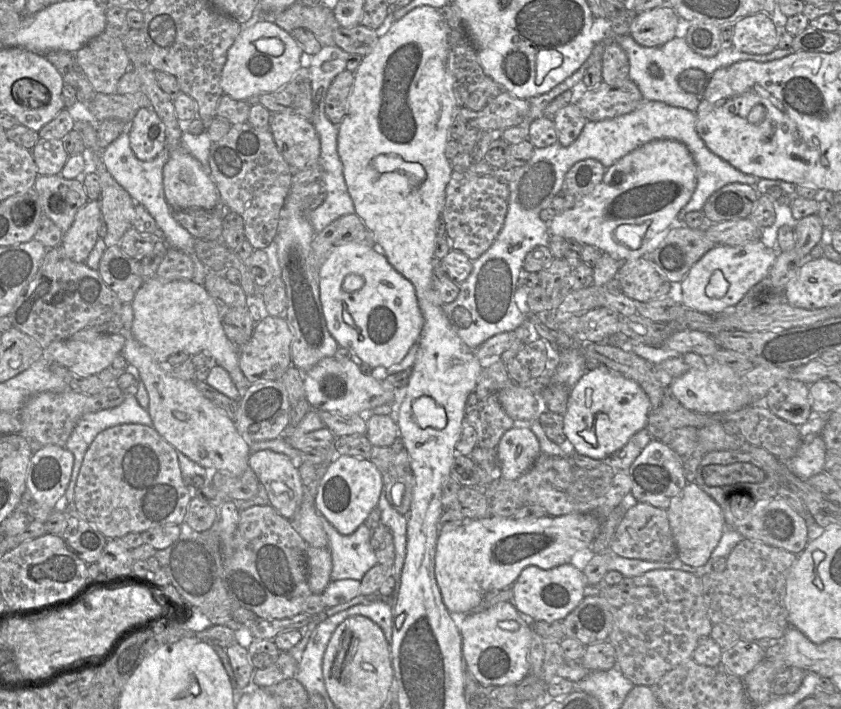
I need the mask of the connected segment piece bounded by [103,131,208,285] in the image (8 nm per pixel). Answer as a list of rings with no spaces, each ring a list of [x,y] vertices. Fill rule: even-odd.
[[[129,131],[123,132],[103,151],[103,161],[112,177],[130,194],[137,204],[143,205],[155,219],[160,235],[169,247],[179,249],[189,254],[194,263],[192,281],[204,284],[207,269],[194,254],[195,238],[173,217],[173,211],[167,203],[163,186],[163,169],[169,159],[167,148],[153,160],[138,159],[130,146]]]

